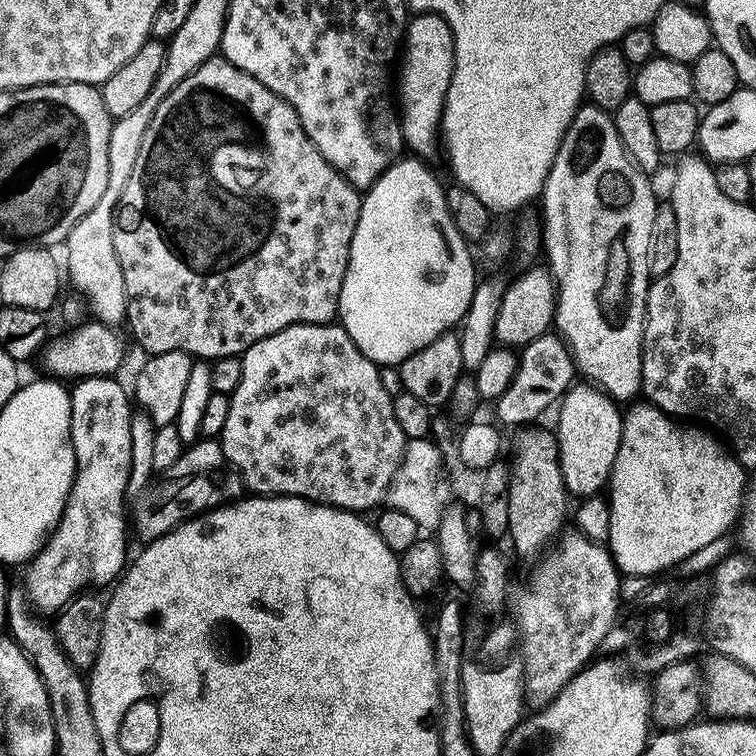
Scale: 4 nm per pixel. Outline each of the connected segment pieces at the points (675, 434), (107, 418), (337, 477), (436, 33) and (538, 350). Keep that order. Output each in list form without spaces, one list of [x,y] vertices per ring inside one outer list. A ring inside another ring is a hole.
[[[633,403],[633,408],[623,413],[622,438],[610,481],[612,496],[606,544],[616,567],[625,577],[651,577],[652,572],[664,572],[671,564],[672,567],[679,565],[681,560],[694,554],[694,550],[702,550],[702,546],[714,542],[714,538],[725,535],[728,527],[741,519],[744,497],[750,483],[744,465],[715,435],[709,434],[703,427],[689,426],[668,416],[653,404],[639,403]]]
[[[91,376],[75,381],[70,388],[70,434],[76,455],[74,482],[64,507],[64,516],[40,553],[32,557],[24,576],[23,587],[27,597],[41,613],[59,613],[77,596],[115,585],[124,575],[130,560],[128,483],[130,422],[134,404],[118,381],[111,376]]]
[[[339,322],[286,326],[286,330],[278,330],[278,334],[270,334],[270,338],[262,338],[262,342],[256,342],[254,346],[245,350],[240,381],[228,397],[230,414],[226,414],[226,426],[222,426],[218,437],[226,458],[244,480],[245,489],[249,493],[262,496],[301,496],[302,499],[312,500],[316,504],[346,508],[349,512],[357,514],[367,513],[367,508],[379,509],[388,499],[388,491],[392,489],[392,483],[400,469],[406,443],[402,429],[394,416],[393,397],[382,386],[379,372],[380,368],[370,358],[366,358],[362,350],[358,350],[348,331]]]
[[[422,12],[409,19],[404,29],[402,59],[398,64],[398,115],[404,143],[413,148],[415,155],[429,158],[438,152],[441,139],[440,119],[446,106],[446,92],[454,70],[454,34],[452,28],[440,16]],[[404,60],[404,61],[403,61]]]
[[[555,331],[545,332],[544,335],[534,338],[534,342],[523,345],[519,349],[512,380],[504,388],[504,393],[494,402],[497,416],[495,419],[501,425],[509,424],[512,430],[539,421],[536,419],[552,403],[553,407],[563,397],[564,393],[572,387],[577,376],[576,365],[573,364],[572,355],[568,352],[568,347],[564,345],[563,340]]]

